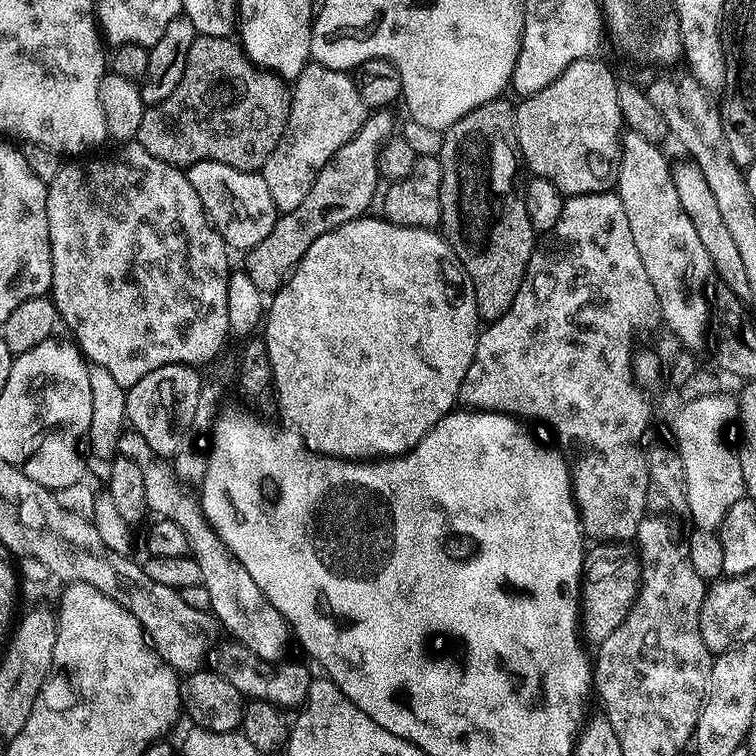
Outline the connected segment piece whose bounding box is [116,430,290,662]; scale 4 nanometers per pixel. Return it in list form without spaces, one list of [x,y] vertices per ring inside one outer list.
[[[125,431],[116,451],[119,455],[138,462],[138,468],[142,470],[149,509],[153,513],[156,512],[157,517],[177,524],[182,529],[182,534],[186,534],[189,553],[202,569],[200,582],[206,586],[206,591],[210,594],[210,611],[218,621],[219,627],[223,631],[225,628],[235,643],[246,646],[246,650],[254,650],[258,658],[283,661],[288,640],[290,644],[288,623],[284,621],[280,611],[269,602],[266,594],[258,590],[246,566],[242,566],[242,562],[234,558],[234,550],[230,550],[230,546],[226,546],[226,542],[218,538],[218,534],[206,518],[199,495],[181,479],[165,457],[156,456],[154,450],[146,446],[146,438],[142,438],[137,432]]]

